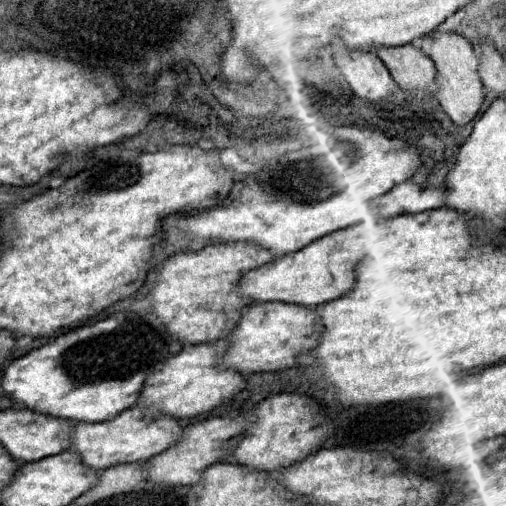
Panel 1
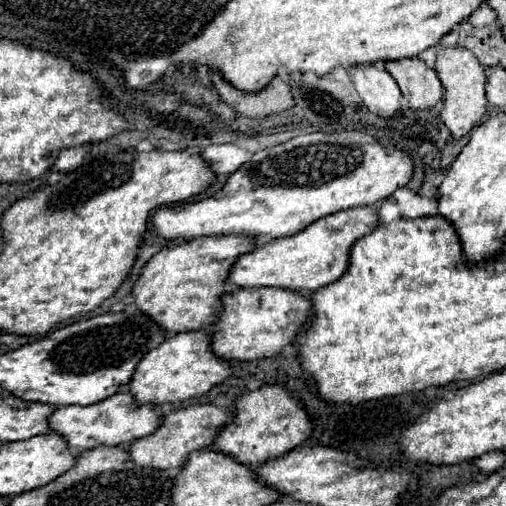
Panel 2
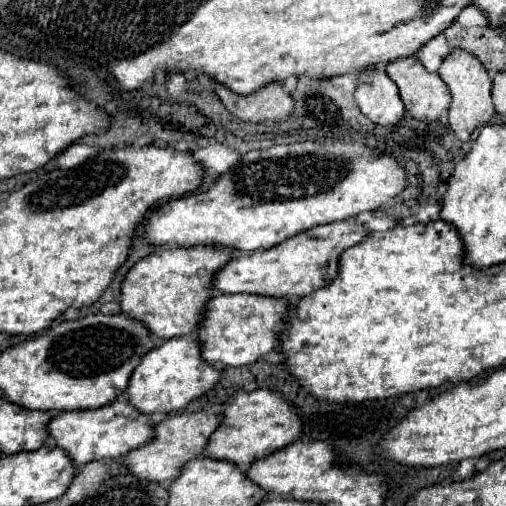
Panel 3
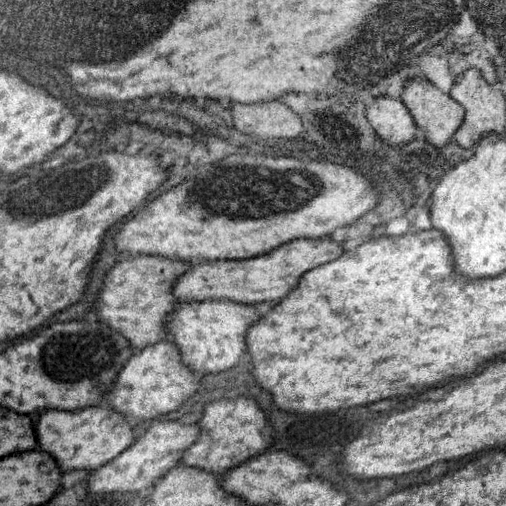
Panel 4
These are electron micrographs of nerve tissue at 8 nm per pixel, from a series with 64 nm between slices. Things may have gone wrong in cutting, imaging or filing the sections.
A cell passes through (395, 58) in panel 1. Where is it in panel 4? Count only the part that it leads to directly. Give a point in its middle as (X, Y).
(440, 117)

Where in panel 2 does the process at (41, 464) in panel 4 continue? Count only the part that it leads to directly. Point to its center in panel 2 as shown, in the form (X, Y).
(18, 466)

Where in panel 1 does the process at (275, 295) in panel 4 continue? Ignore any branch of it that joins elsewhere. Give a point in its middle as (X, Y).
(325, 272)

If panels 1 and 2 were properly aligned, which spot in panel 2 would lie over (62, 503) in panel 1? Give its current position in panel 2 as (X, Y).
(47, 481)

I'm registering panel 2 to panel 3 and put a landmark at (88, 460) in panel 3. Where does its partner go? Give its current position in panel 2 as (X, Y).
(79, 449)

